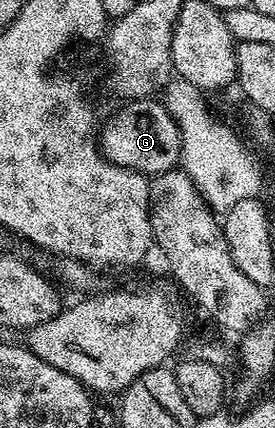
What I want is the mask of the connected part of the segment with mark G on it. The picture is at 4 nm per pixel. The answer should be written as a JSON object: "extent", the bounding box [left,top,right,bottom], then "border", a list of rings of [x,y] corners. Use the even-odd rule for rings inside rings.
{"extent":[98,98,184,178],"border":[[[132,98],[125,108],[103,121],[98,133],[98,143],[105,156],[123,168],[133,168],[155,178],[161,172],[169,172],[181,163],[184,150],[180,127],[175,118],[168,113],[167,103],[156,98]]]}

